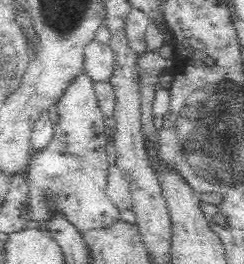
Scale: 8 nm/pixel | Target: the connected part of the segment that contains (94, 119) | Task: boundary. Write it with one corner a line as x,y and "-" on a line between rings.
82,72
79,77
67,87
67,91
53,109
59,115
54,126
54,136
51,143
43,151
34,152
28,161
25,178
30,190
31,220
32,225
40,227
49,219
52,210
59,210
75,225
79,233
83,234
91,229
104,229
120,221
120,210
109,200
106,194
110,163
105,154
105,145
110,136
110,131
103,126
104,113
99,109
93,81

